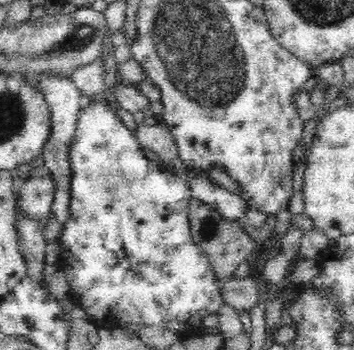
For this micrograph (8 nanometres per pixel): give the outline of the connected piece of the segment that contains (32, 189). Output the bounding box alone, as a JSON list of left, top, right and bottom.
[20,165,58,220]

